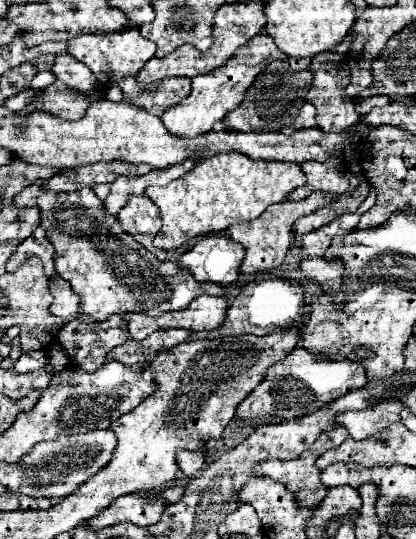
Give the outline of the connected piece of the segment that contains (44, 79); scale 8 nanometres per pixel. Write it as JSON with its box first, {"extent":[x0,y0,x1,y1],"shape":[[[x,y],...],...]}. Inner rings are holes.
{"extent":[30,71,56,89],"shape":[[[42,71],[30,81],[30,89],[44,89],[46,85],[52,85],[54,81],[56,81],[56,77],[50,71]]]}

